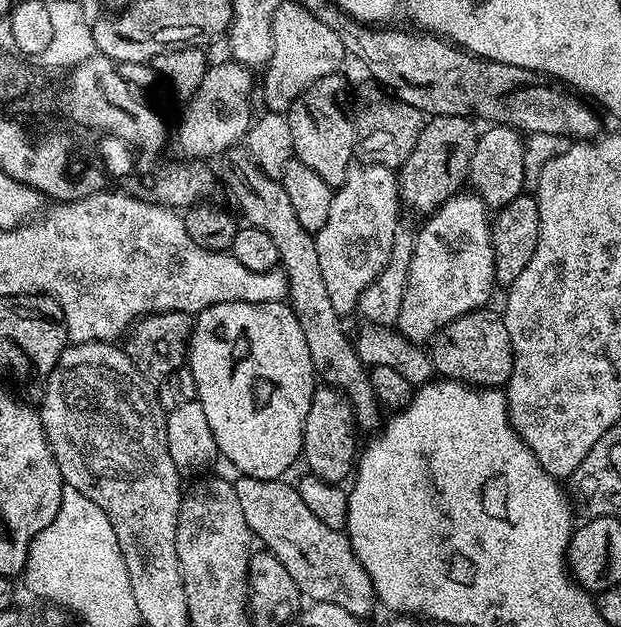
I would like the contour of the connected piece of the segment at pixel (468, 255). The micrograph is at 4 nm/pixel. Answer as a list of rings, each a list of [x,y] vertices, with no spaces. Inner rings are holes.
[[[458,193],[426,219],[429,220],[416,232],[410,271],[407,273],[406,292],[403,293],[402,308],[399,309],[395,324],[402,337],[418,345],[432,340],[433,336],[451,321],[463,317],[469,311],[484,308],[488,304],[485,302],[493,295],[493,287],[495,288],[491,215],[483,200],[472,193]]]

